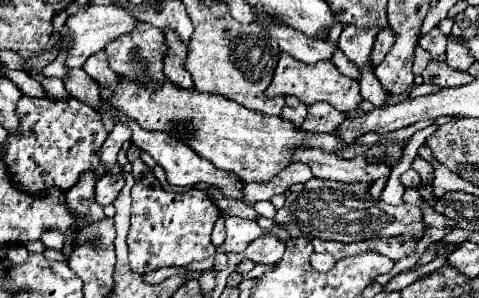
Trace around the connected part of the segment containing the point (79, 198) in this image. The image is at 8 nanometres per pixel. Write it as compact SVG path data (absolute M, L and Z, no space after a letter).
M87 169L79 175L77 183L67 191L67 205L69 209L73 209L75 213L85 215L89 221L97 221L103 219L103 207L95 201L95 173L93 169Z

